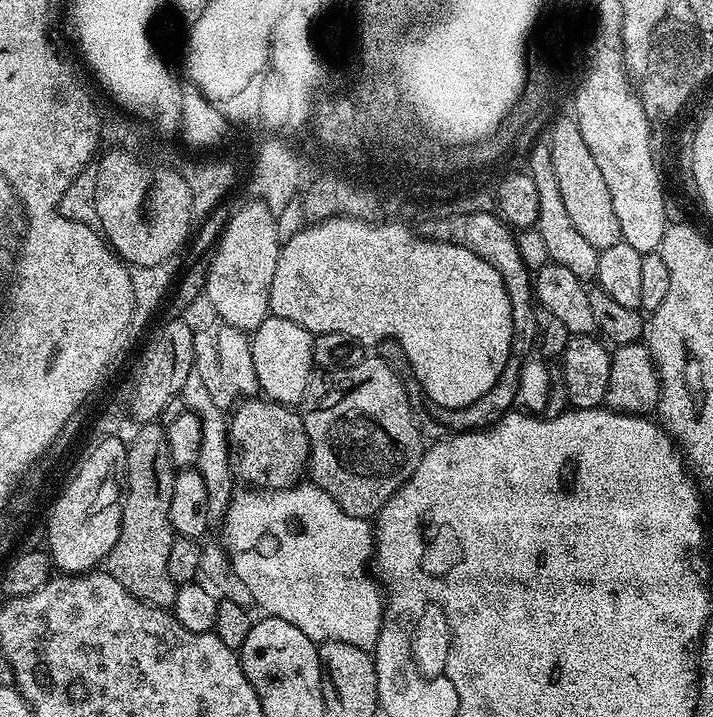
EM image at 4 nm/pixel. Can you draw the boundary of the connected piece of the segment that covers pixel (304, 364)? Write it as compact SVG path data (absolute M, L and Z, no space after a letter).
M271 314L251 333L254 374L260 383L260 392L267 399L289 406L299 405L303 401L306 386L314 375L312 337L313 333L298 326L298 322Z

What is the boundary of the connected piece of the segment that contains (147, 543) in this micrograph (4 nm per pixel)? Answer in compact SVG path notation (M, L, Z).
M145 425L127 445L126 487L122 492L122 526L118 542L110 550L106 570L134 598L154 608L171 609L178 585L171 580L169 555L174 533L170 522L170 498L174 498L176 472L165 425Z

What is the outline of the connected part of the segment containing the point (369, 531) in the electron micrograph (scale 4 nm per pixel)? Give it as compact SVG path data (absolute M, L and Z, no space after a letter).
M300 482L290 488L279 490L252 490L256 492L237 491L229 502L227 512L222 517L224 523L223 547L227 551L228 560L232 565L234 574L240 582L245 583L253 595L256 608L261 613L282 618L282 622L290 622L290 626L298 626L306 638L323 642L326 640L337 640L338 642L350 642L350 646L359 648L375 649L380 640L380 628L384 625L384 613L386 611L386 596L378 583L377 577L370 571L370 565L374 560L374 528L368 520L363 520L357 516L346 514L330 494L326 494L311 482Z

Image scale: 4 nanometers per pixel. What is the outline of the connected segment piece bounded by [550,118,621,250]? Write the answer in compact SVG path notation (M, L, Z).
M572 118L560 120L557 124L556 122L557 120L550 128L554 175L558 177L558 190L562 194L562 202L570 214L570 219L581 232L582 238L586 238L586 242L590 242L590 246L597 250L621 243L618 217L614 214L614 202L610 202L610 189L602 179L598 162L594 162L594 154L590 154L590 146L586 146L586 138L582 138L582 130Z

